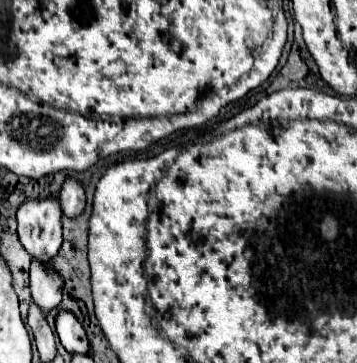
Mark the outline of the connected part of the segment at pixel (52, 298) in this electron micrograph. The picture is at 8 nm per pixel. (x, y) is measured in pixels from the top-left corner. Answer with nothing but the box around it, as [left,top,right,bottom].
[31,259,63,313]

